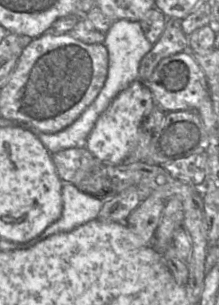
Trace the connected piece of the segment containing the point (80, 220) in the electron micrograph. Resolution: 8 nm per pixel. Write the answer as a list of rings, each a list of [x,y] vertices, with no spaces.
[[[63,180],[62,201],[61,216],[49,225],[41,235],[28,243],[35,243],[54,234],[69,232],[82,224],[97,219],[103,205],[101,199],[84,193],[71,182]]]

